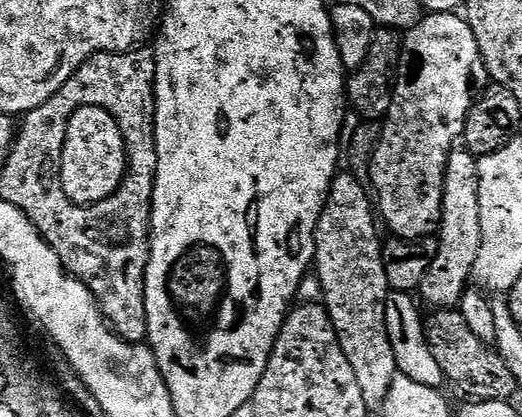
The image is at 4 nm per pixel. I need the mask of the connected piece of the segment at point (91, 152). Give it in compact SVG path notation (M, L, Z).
M84 106L67 123L60 154L60 193L76 211L94 211L112 201L130 179L130 159L120 135L117 119L107 109Z

